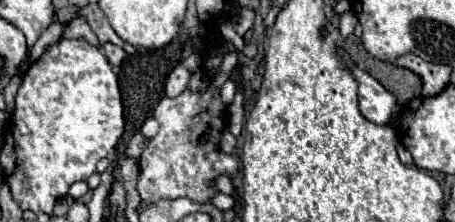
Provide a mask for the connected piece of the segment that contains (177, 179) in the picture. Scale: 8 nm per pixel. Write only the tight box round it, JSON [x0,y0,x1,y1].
[137,88,237,206]

